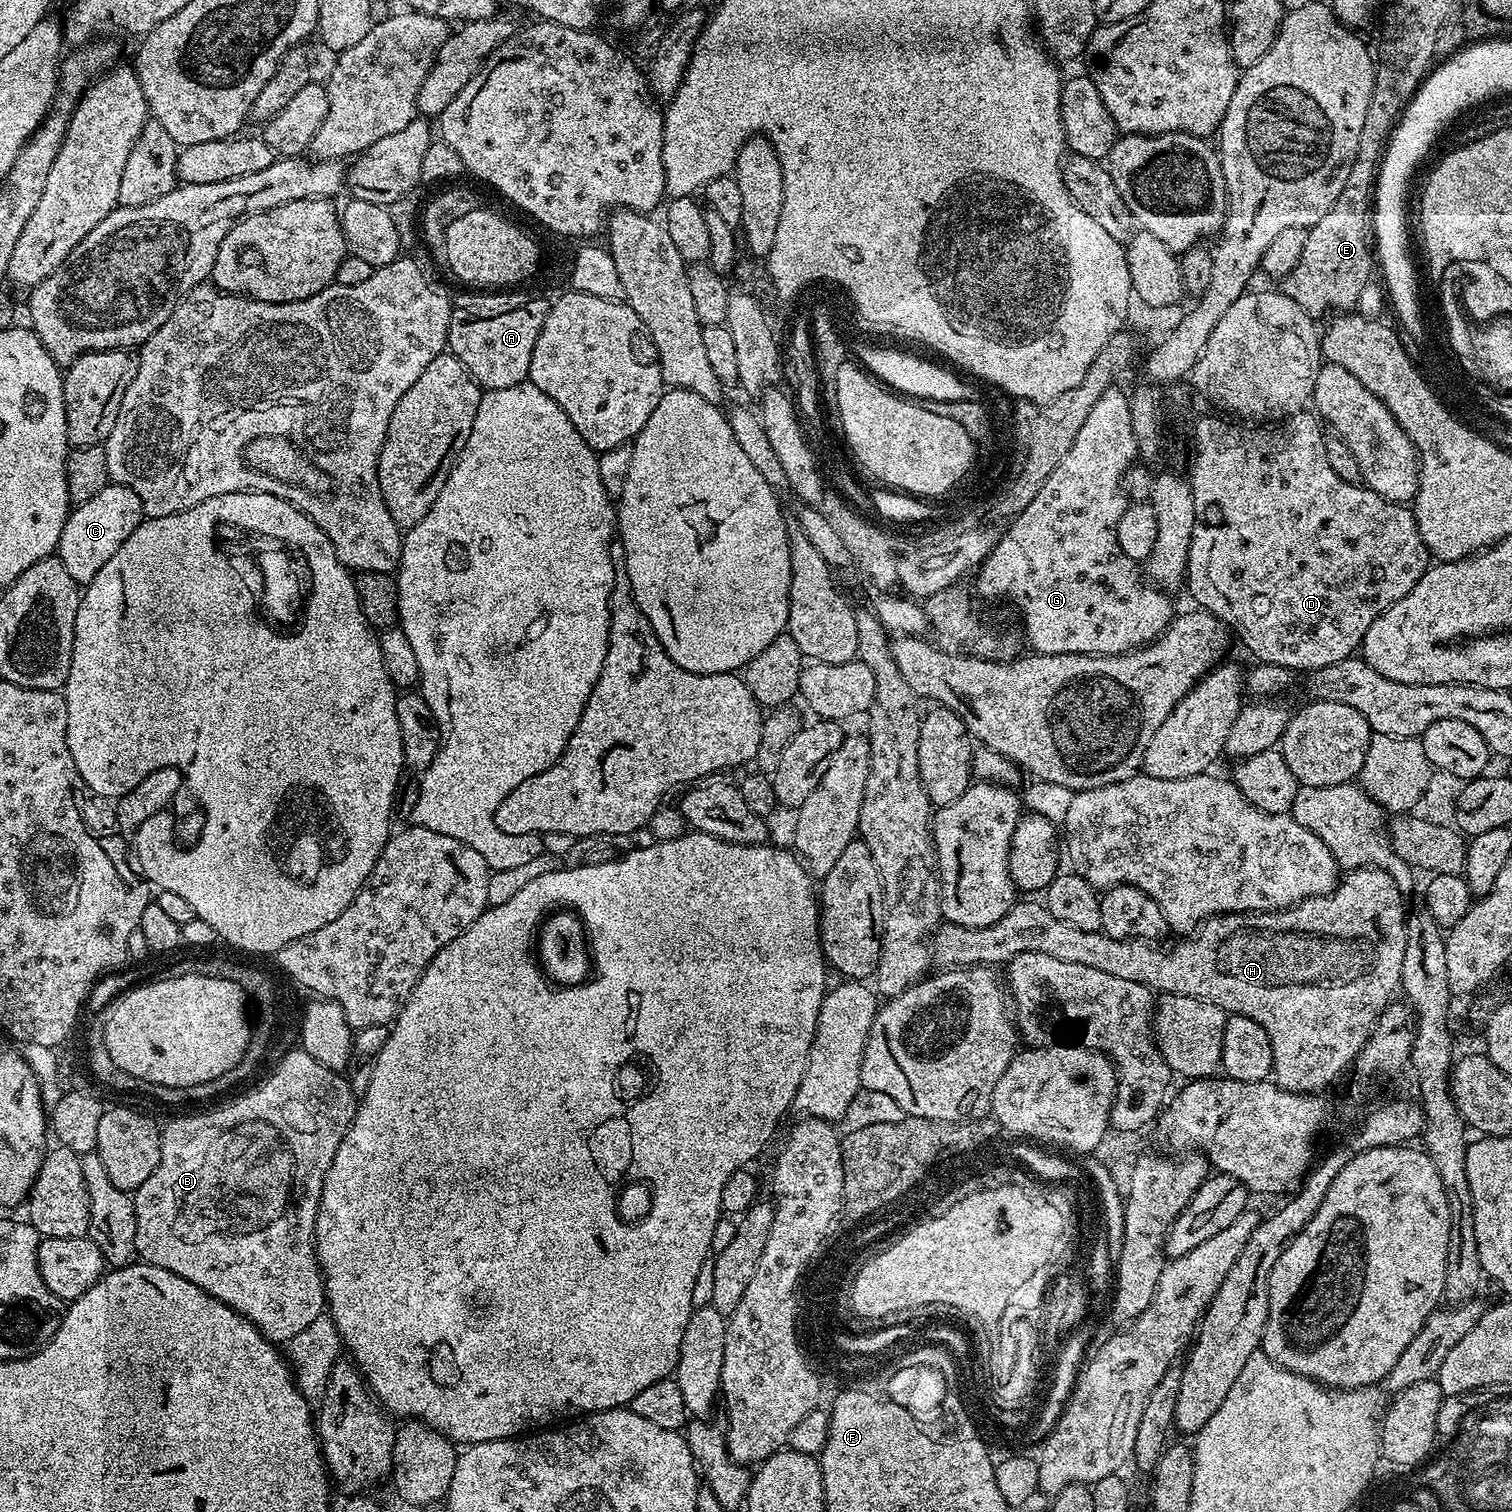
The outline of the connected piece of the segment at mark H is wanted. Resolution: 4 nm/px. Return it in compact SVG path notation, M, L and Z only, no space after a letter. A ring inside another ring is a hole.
M1363 867L1356 868L1352 871L1345 871L1341 875L1336 889L1333 892L1328 892L1325 896L1311 896L1303 900L1301 904L1293 904L1290 908L1277 908L1275 912L1227 912L1224 916L1210 916L1203 924L1197 927L1196 931L1185 935L1183 938L1177 942L1173 948L1160 948L1164 946L1153 946L1149 941L1146 940L1115 940L1110 938L1103 930L1098 932L1083 932L1078 930L1078 926L1070 926L1066 922L1058 922L1058 918L1054 918L1054 914L1050 914L1050 910L1043 903L1037 902L1035 904L1035 899L1024 898L1019 902L1013 904L1012 909L1008 911L1002 918L998 918L998 922L994 922L994 926L986 926L985 928L967 928L966 926L958 926L957 924L950 924L947 922L941 923L940 927L936 929L934 935L930 940L930 956L934 961L935 967L940 970L947 970L949 968L971 968L973 966L997 966L996 964L1003 965L1005 962L1012 960L1018 954L1026 954L1027 952L1037 952L1038 954L1050 954L1050 958L1062 958L1062 962L1078 962L1082 966L1094 966L1094 970L1102 970L1102 974L1114 974L1117 978L1126 978L1126 982L1138 982L1139 984L1144 984L1147 988L1152 989L1153 993L1156 994L1167 994L1169 996L1189 996L1190 998L1198 998L1199 1000L1209 1000L1214 1002L1214 1006L1221 1008L1226 1014L1231 1014L1234 1016L1245 1016L1246 1018L1254 1018L1254 1022L1258 1022L1258 1026L1262 1026L1266 1030L1266 1034L1270 1038L1270 1046L1272 1047L1272 1075L1271 1079L1275 1084L1282 1090L1287 1092L1302 1092L1305 1094L1320 1094L1323 1093L1323 1088L1327 1084L1332 1084L1340 1076L1340 1071L1344 1067L1351 1065L1355 1061L1356 1056L1364 1049L1364 1043L1368 1041L1368 1037L1372 1035L1372 1030L1376 1026L1377 1020L1380 1019L1380 1015L1384 1013L1384 1009L1388 1007L1389 1004L1393 1003L1395 994L1397 995L1398 989L1400 988L1400 967L1402 966L1402 954L1406 954L1406 938L1408 937L1408 926L1406 923L1406 907L1404 908L1405 897L1402 895L1401 888L1394 882L1394 878L1390 874L1384 872L1383 868L1379 867Z

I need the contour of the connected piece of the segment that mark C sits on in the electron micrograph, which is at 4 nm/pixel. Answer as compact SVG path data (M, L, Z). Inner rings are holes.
M109 482L105 488L98 490L98 494L94 494L94 498L75 505L69 511L55 555L60 557L62 566L66 566L70 578L74 578L76 584L87 586L94 574L98 574L98 570L102 570L102 566L114 558L118 546L122 546L122 542L134 534L145 518L138 494L126 486Z

